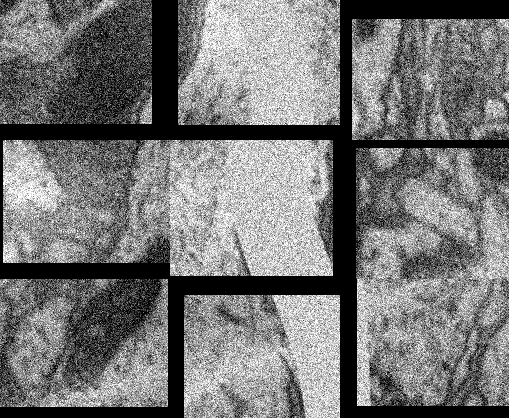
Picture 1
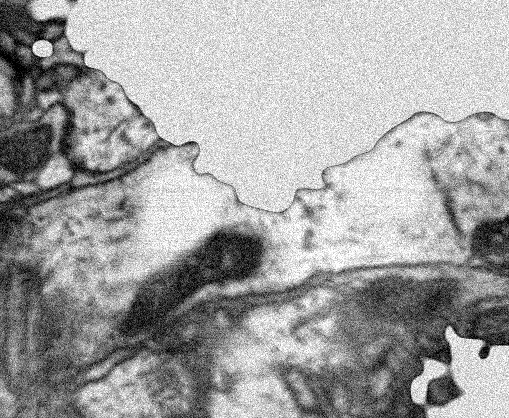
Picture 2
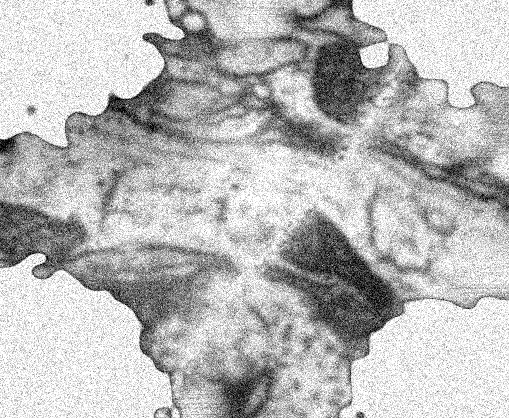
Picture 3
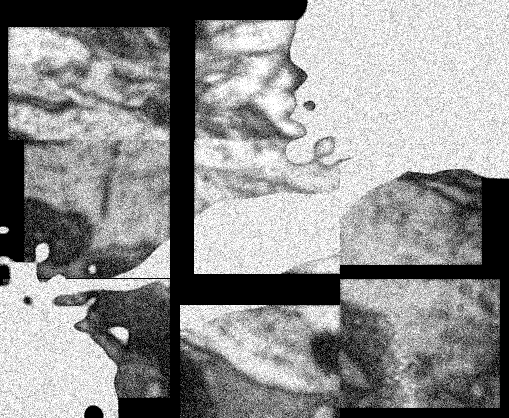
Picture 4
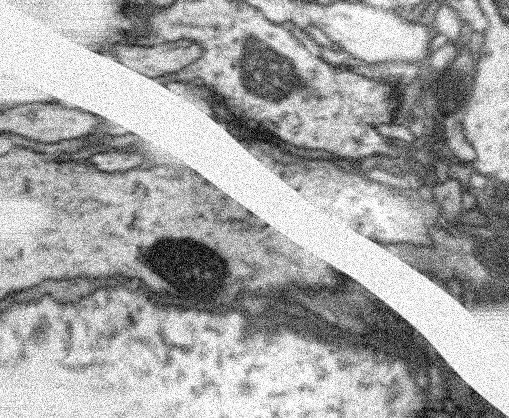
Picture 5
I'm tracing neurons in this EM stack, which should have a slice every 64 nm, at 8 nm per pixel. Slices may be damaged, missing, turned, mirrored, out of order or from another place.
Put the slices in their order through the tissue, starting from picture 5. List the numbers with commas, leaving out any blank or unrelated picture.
5, 3, 2, 4, 1

